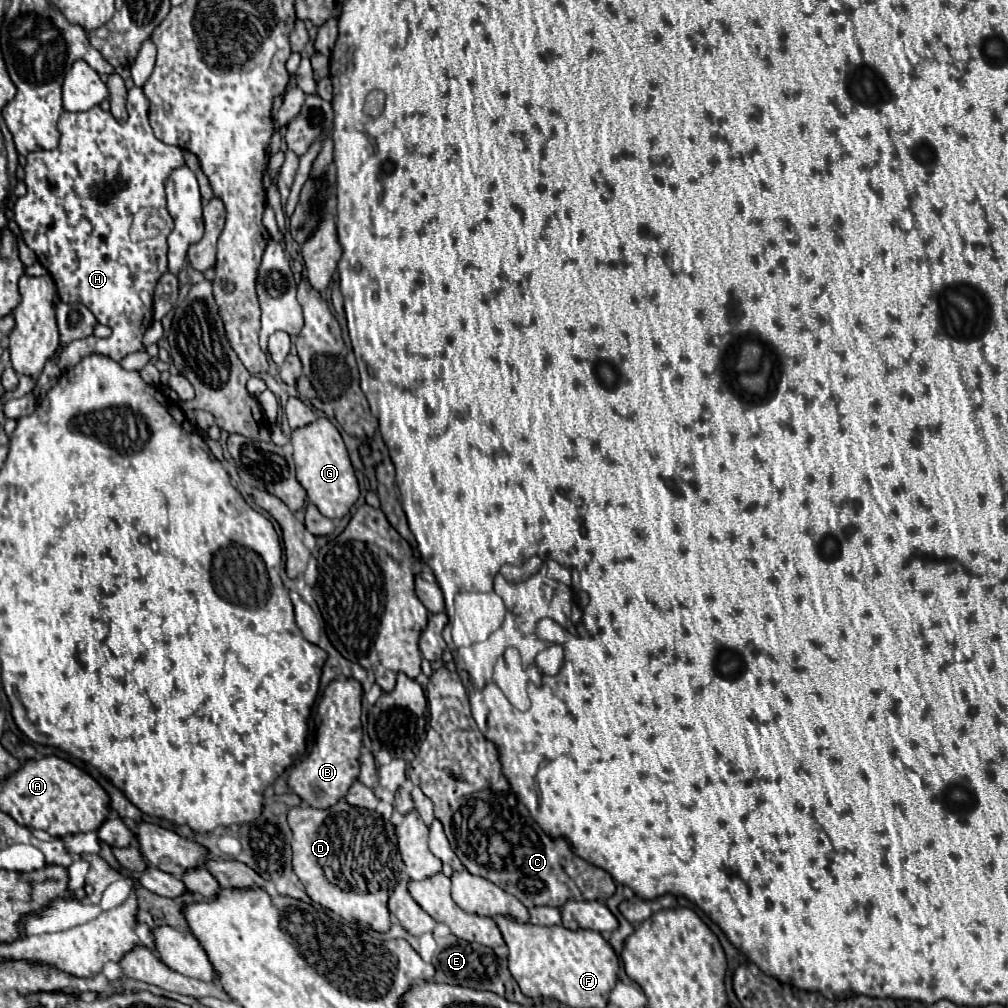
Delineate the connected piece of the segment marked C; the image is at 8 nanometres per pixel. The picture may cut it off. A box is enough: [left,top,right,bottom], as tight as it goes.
[407,668,615,908]

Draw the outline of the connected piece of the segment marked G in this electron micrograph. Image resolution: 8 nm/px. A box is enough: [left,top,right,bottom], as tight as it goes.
[291,418,359,520]

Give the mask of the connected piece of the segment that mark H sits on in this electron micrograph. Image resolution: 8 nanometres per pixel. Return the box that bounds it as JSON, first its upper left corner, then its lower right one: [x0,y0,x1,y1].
[13,88,183,370]

